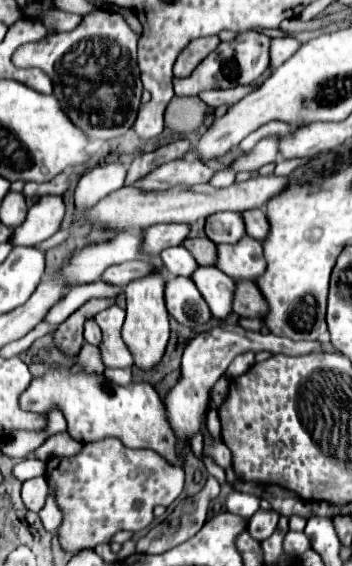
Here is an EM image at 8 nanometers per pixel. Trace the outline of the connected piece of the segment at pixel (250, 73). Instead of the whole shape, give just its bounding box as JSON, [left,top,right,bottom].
[174,30,272,96]

